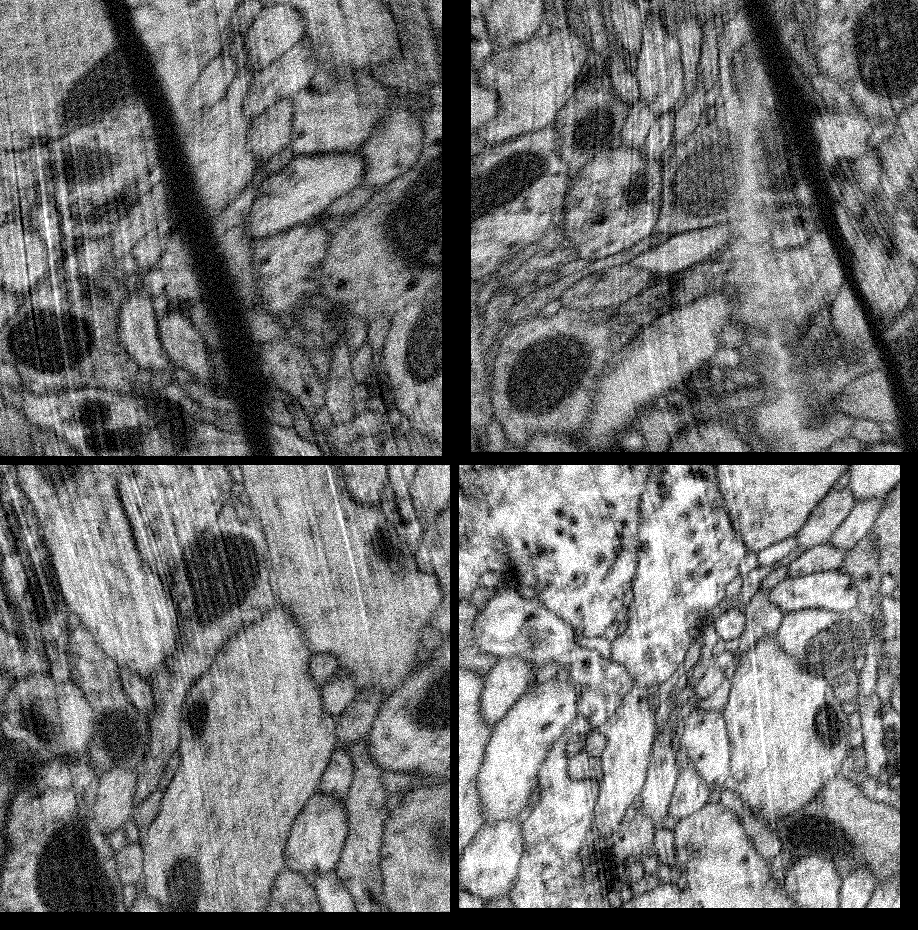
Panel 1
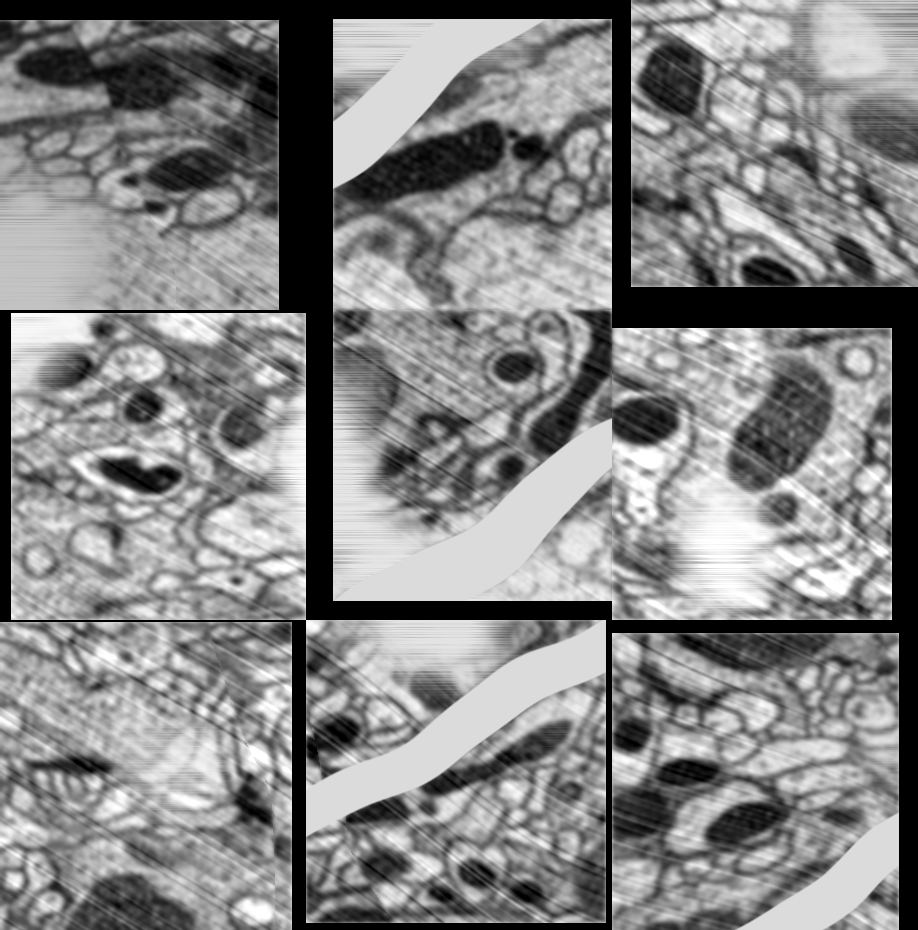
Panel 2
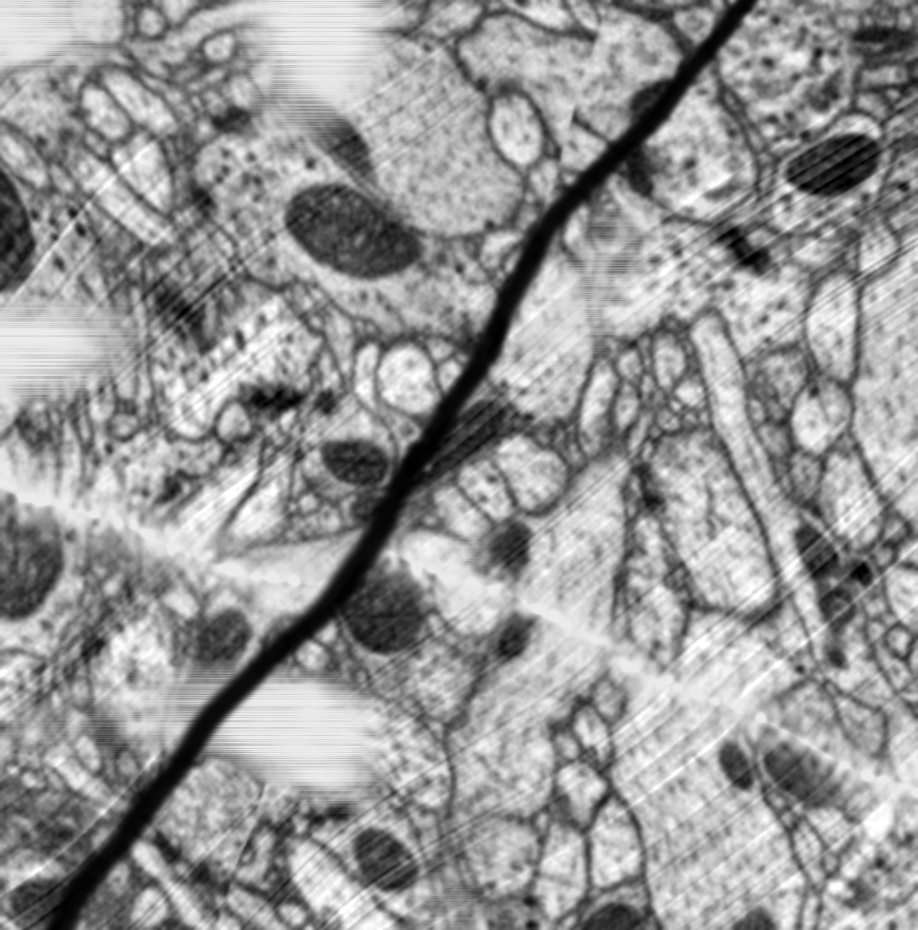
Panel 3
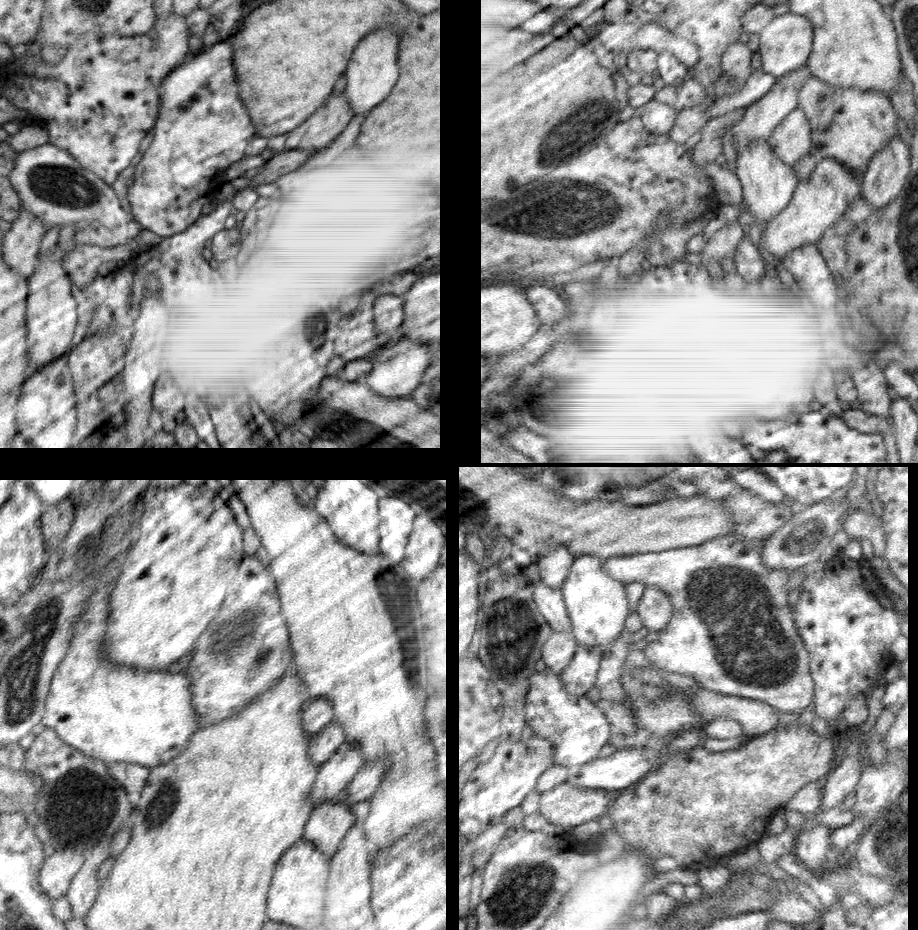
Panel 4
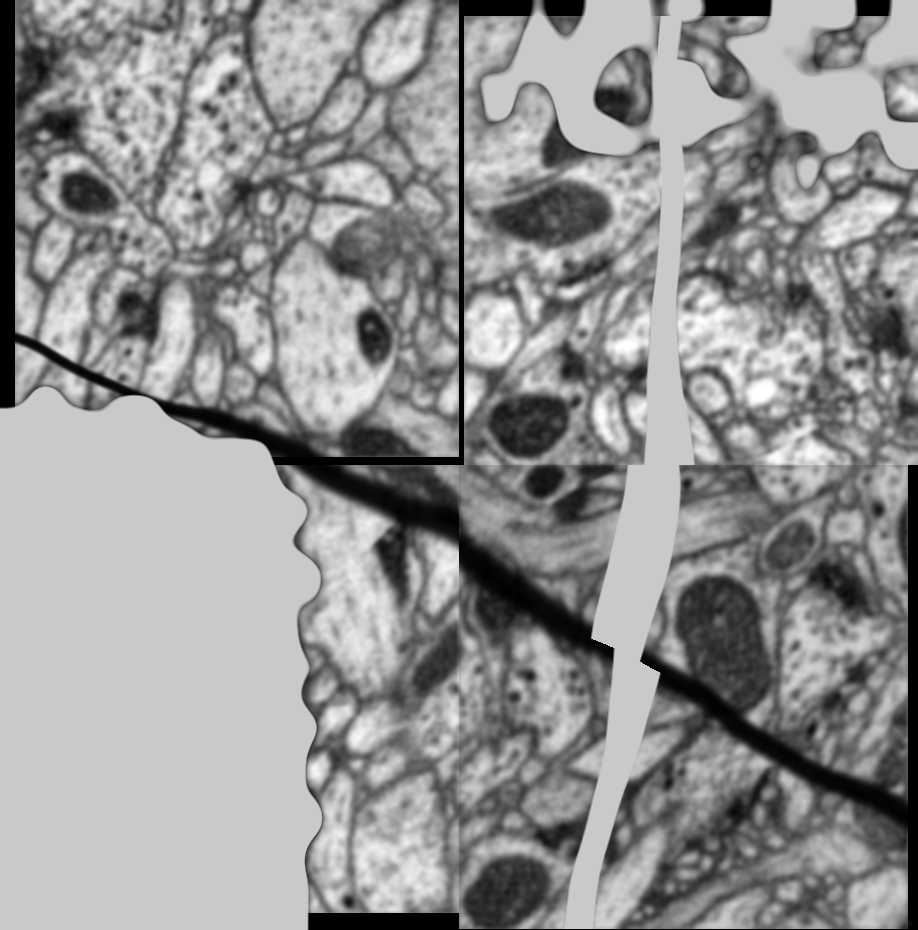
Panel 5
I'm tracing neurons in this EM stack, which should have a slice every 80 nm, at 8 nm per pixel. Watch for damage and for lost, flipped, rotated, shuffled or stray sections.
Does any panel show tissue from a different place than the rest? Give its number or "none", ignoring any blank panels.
2

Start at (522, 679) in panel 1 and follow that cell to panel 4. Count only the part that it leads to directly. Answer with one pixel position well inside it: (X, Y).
(20, 244)

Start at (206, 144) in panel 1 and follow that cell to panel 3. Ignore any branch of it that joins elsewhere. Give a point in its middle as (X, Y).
(146, 171)

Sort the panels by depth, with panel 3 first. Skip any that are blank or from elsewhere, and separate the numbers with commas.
3, 4, 5, 1

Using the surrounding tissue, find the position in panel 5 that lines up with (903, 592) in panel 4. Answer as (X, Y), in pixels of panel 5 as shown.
(884, 603)

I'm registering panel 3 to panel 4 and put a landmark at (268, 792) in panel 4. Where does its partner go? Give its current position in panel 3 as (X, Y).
(645, 744)

